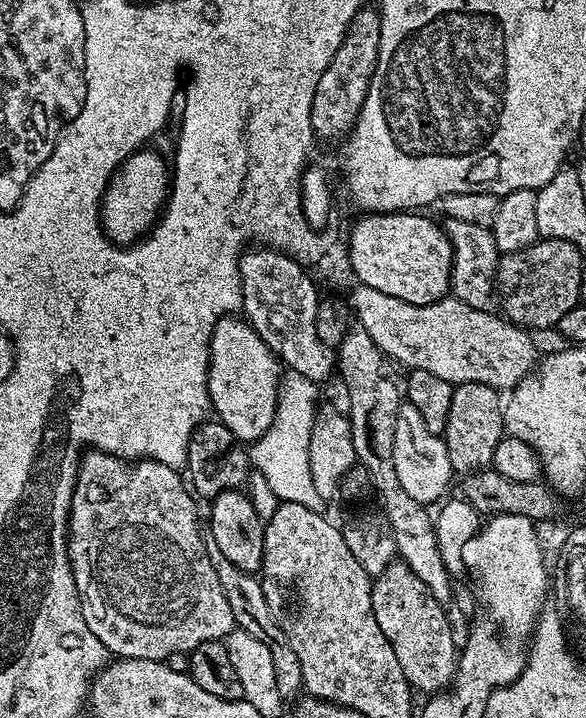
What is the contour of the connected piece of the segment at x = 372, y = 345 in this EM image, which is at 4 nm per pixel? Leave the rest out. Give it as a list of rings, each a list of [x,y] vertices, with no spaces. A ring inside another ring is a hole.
[[[349,327],[337,347],[336,368],[350,391],[354,450],[359,463],[364,464],[370,482],[380,492],[382,512],[394,530],[397,555],[418,575],[428,592],[442,605],[449,605],[452,598],[452,574],[442,561],[438,550],[435,521],[431,511],[410,497],[399,481],[394,463],[394,430],[402,403],[400,392],[393,380],[384,372],[386,360],[381,349],[364,328]],[[452,579],[452,580],[451,580]]]

